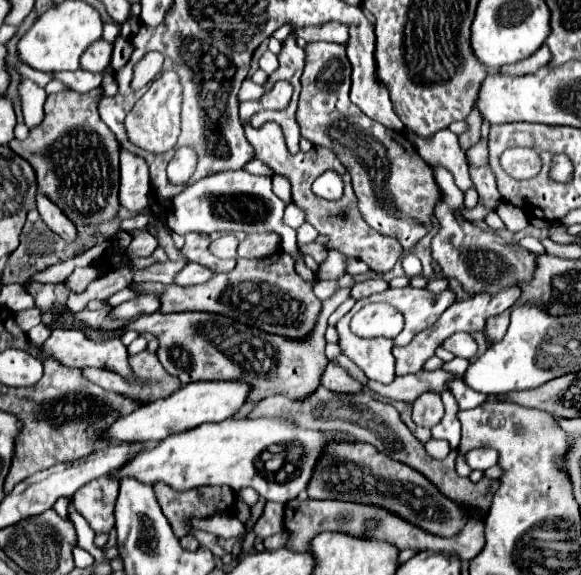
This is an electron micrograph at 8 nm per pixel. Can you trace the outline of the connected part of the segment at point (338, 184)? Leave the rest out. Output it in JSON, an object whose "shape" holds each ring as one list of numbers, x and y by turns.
{"shape":[[336,172,320,174,320,188,312,188,312,192,324,200,338,200,342,196,342,178]]}

